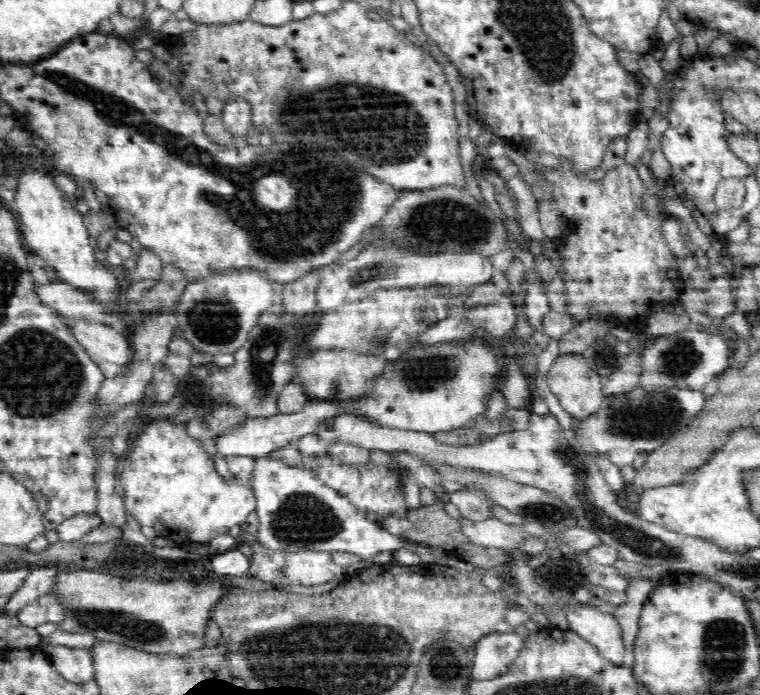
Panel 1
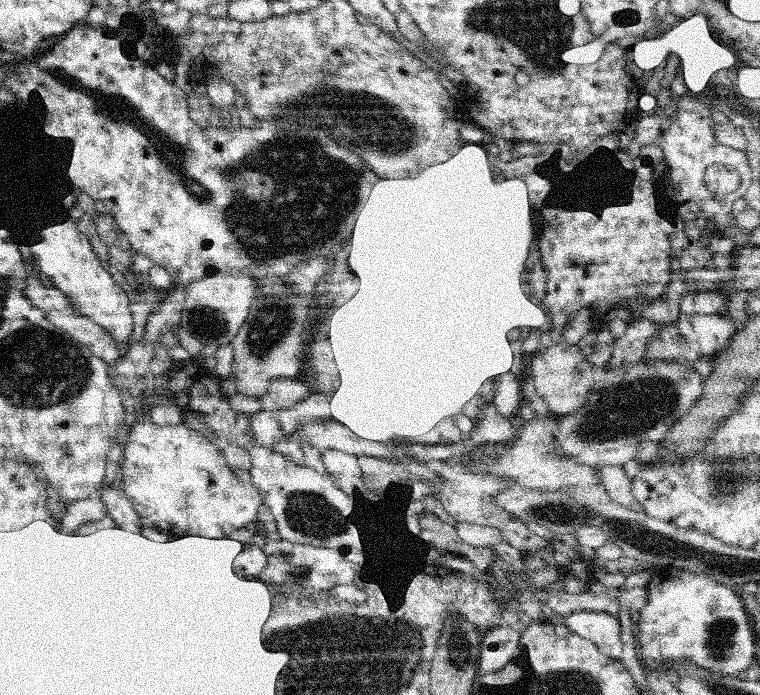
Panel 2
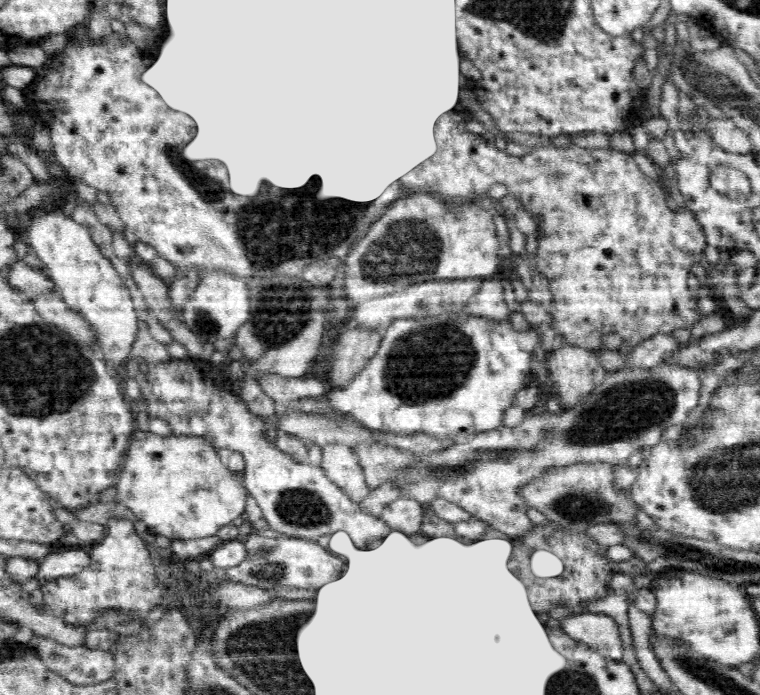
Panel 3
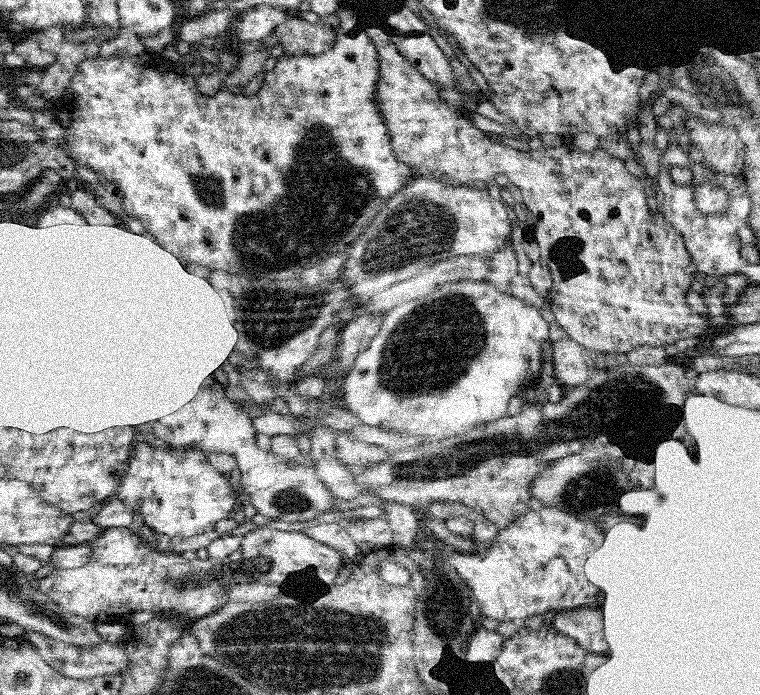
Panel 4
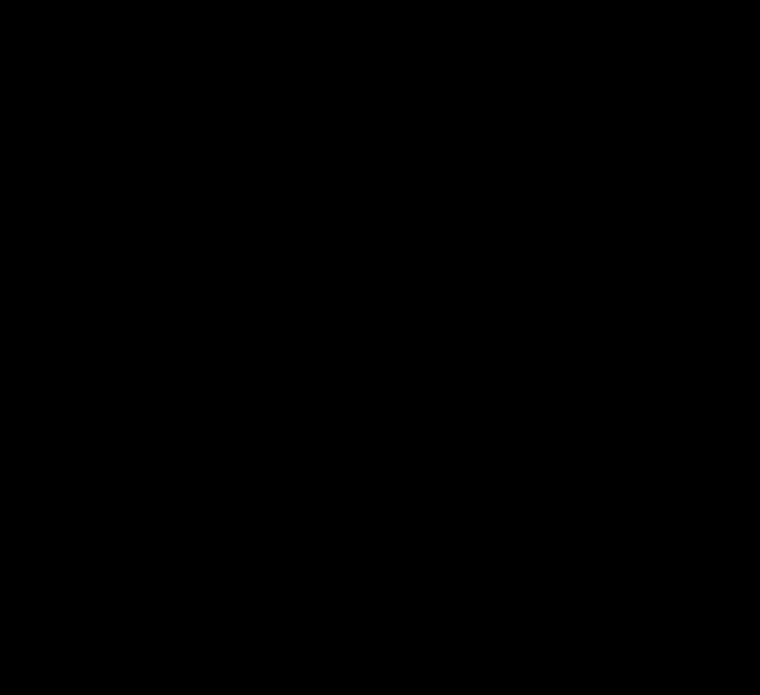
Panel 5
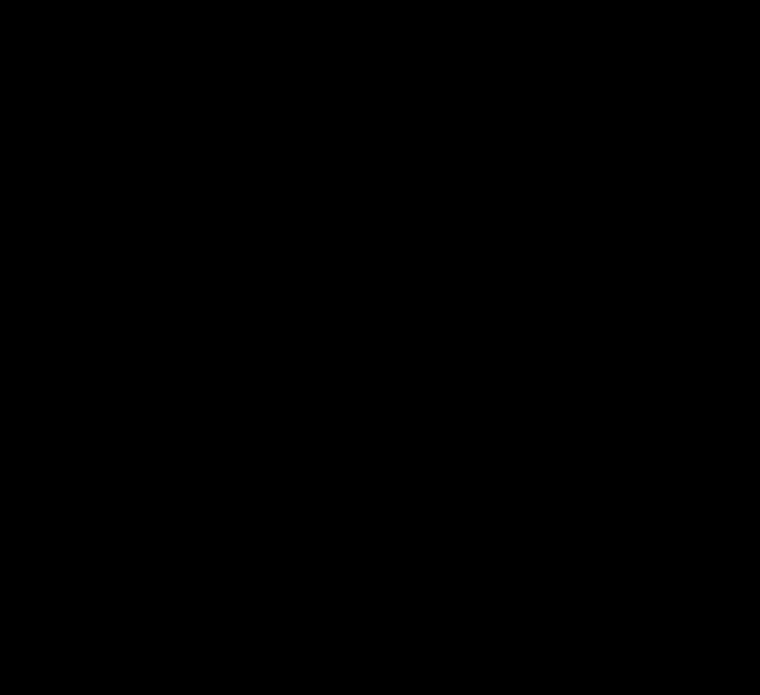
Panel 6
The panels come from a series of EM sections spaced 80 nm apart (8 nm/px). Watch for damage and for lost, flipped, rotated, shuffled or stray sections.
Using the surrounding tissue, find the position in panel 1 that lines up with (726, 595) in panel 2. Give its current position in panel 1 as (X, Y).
(731, 598)

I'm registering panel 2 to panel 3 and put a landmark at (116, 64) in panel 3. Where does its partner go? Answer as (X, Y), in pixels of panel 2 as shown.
(110, 60)

